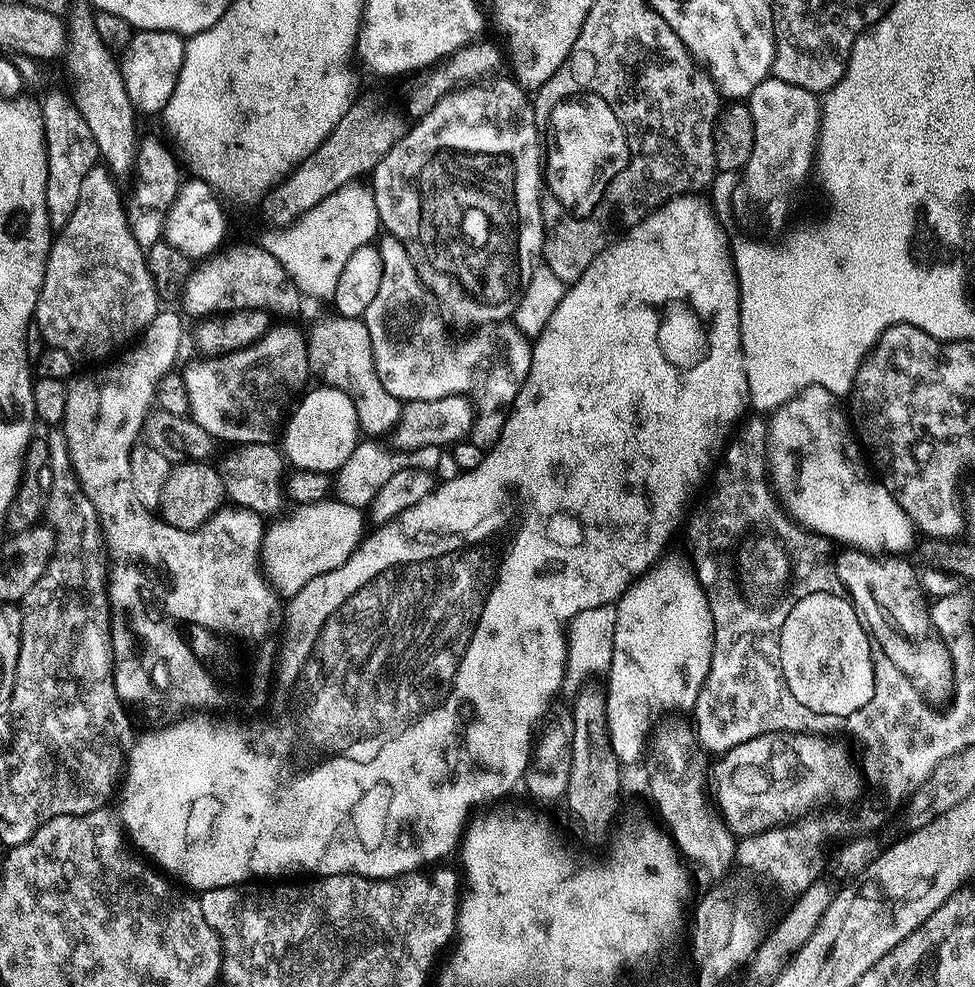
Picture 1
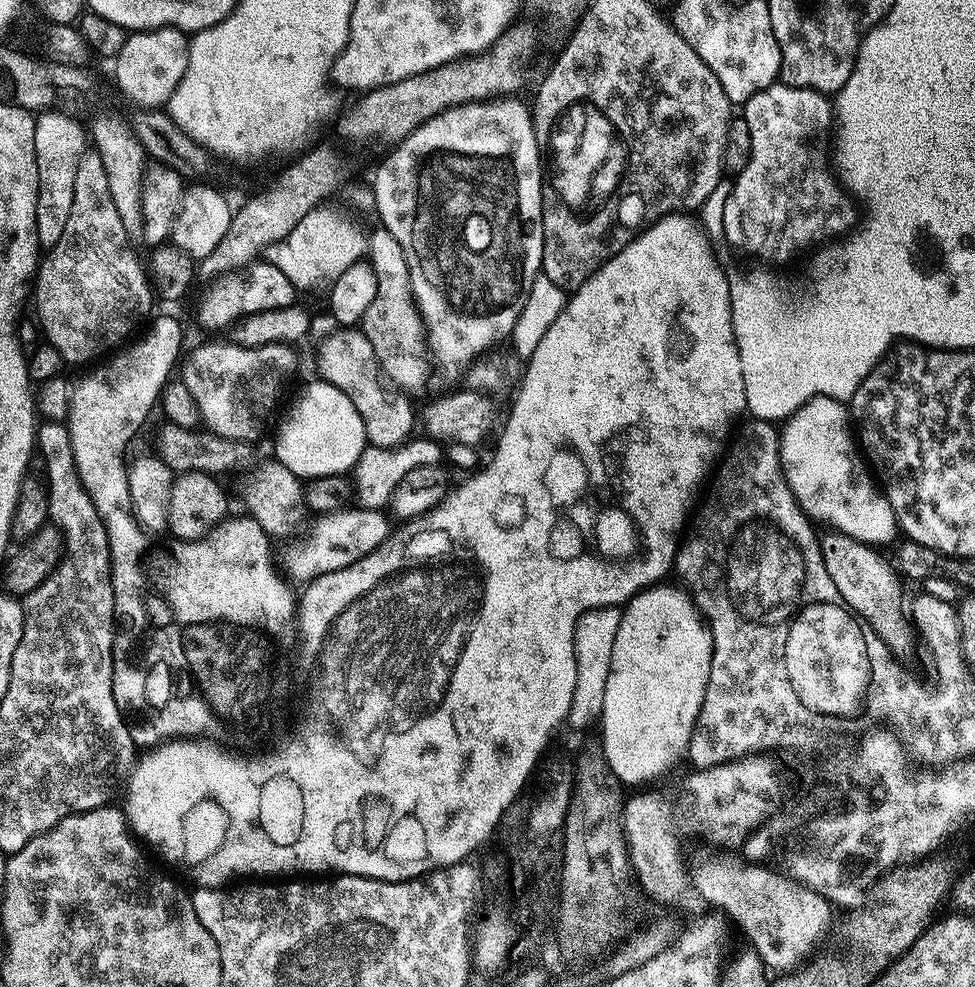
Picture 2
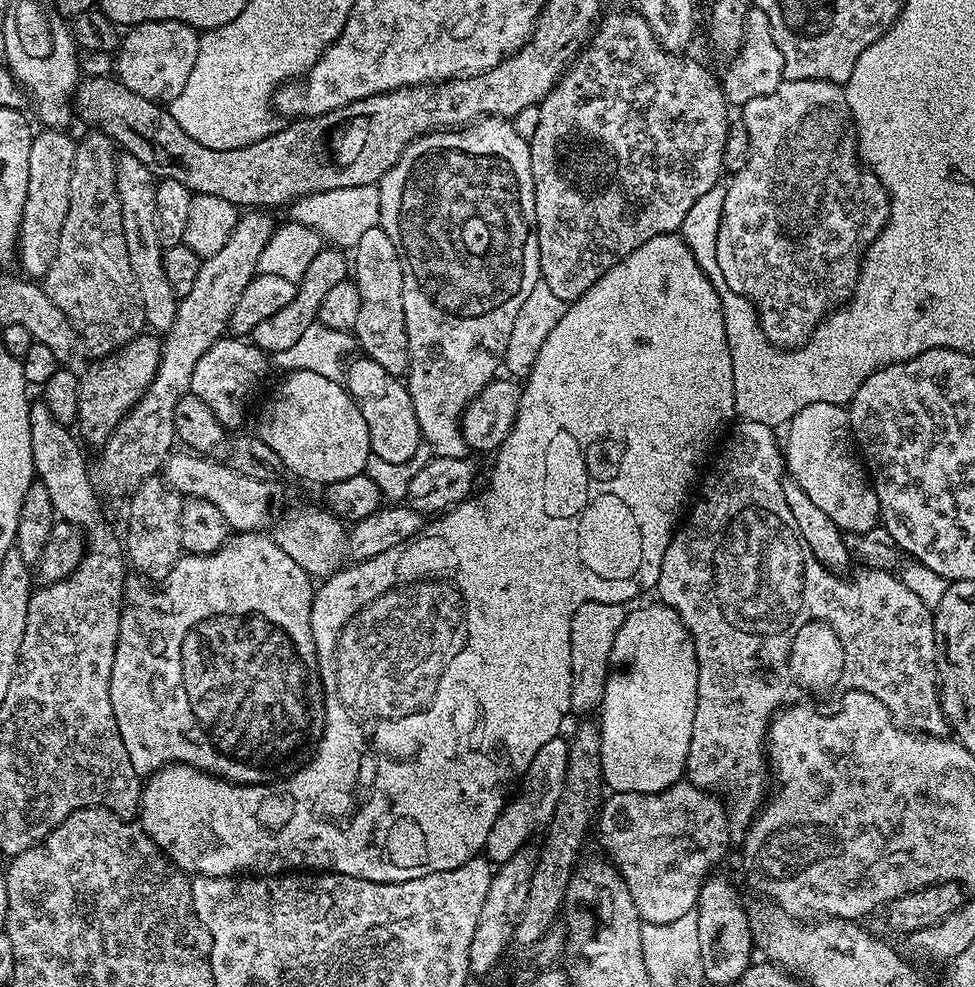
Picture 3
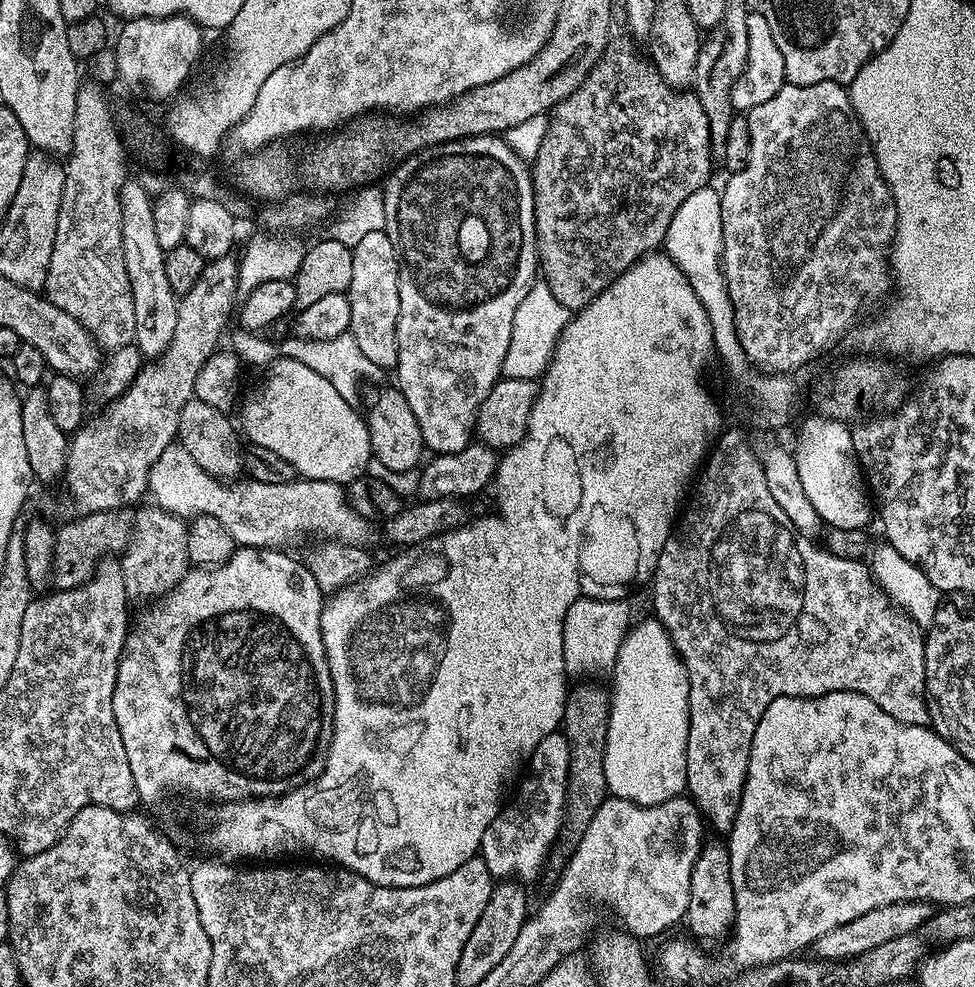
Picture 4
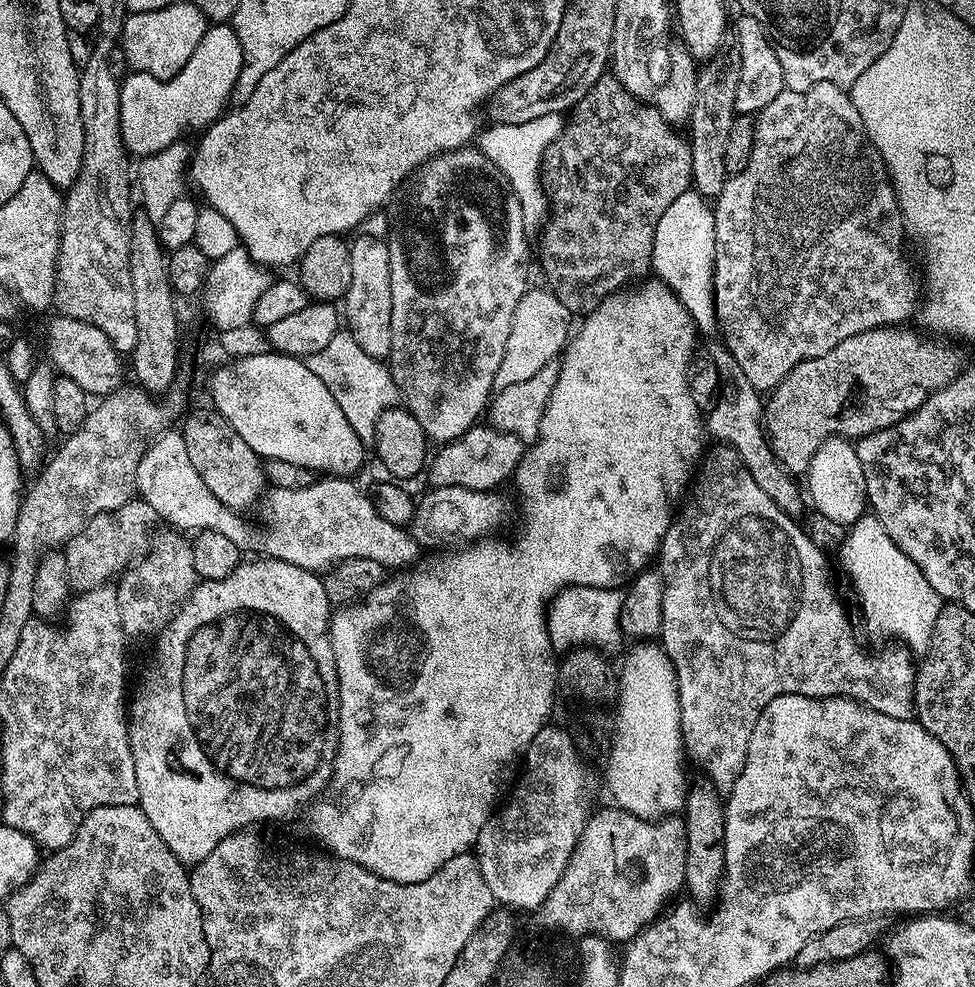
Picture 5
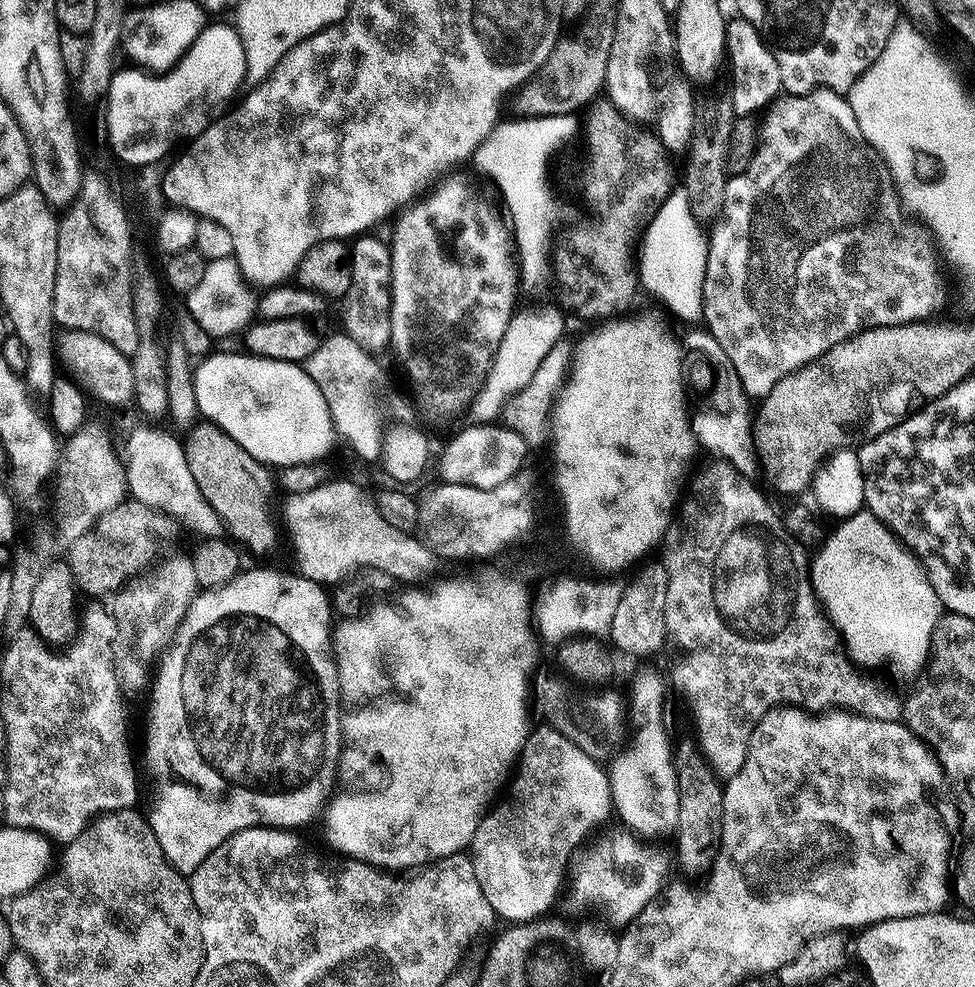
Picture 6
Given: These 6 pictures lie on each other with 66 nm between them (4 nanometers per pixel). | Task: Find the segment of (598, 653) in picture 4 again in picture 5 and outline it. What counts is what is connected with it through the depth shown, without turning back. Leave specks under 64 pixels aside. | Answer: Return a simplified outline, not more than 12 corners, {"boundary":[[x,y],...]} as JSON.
{"boundary":[[564,588],[548,612],[553,649],[620,648],[620,588]]}

